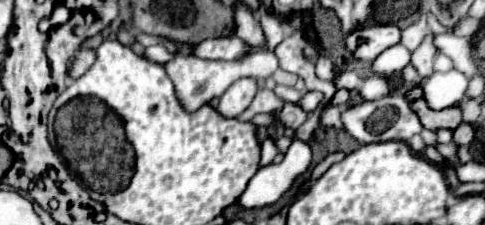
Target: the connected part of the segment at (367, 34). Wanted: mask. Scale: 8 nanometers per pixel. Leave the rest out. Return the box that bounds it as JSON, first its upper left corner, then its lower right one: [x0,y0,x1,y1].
[345,25,399,61]

